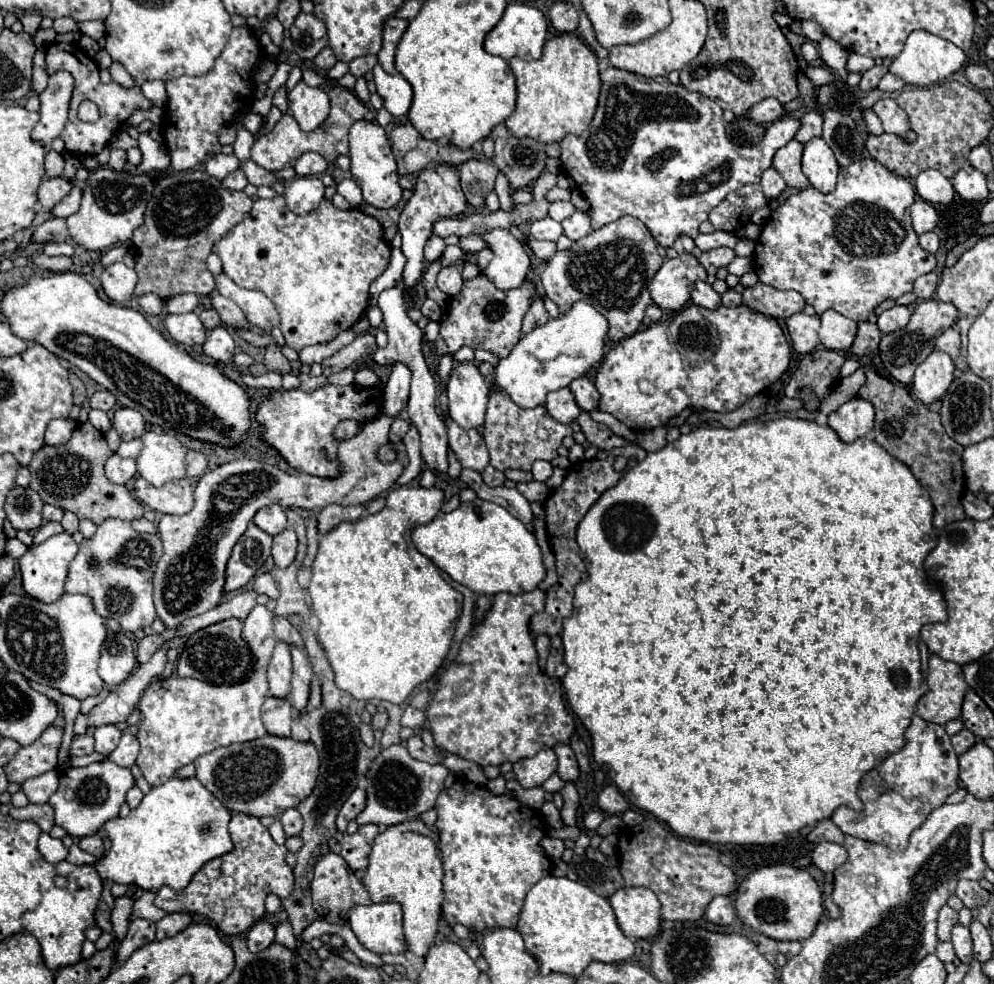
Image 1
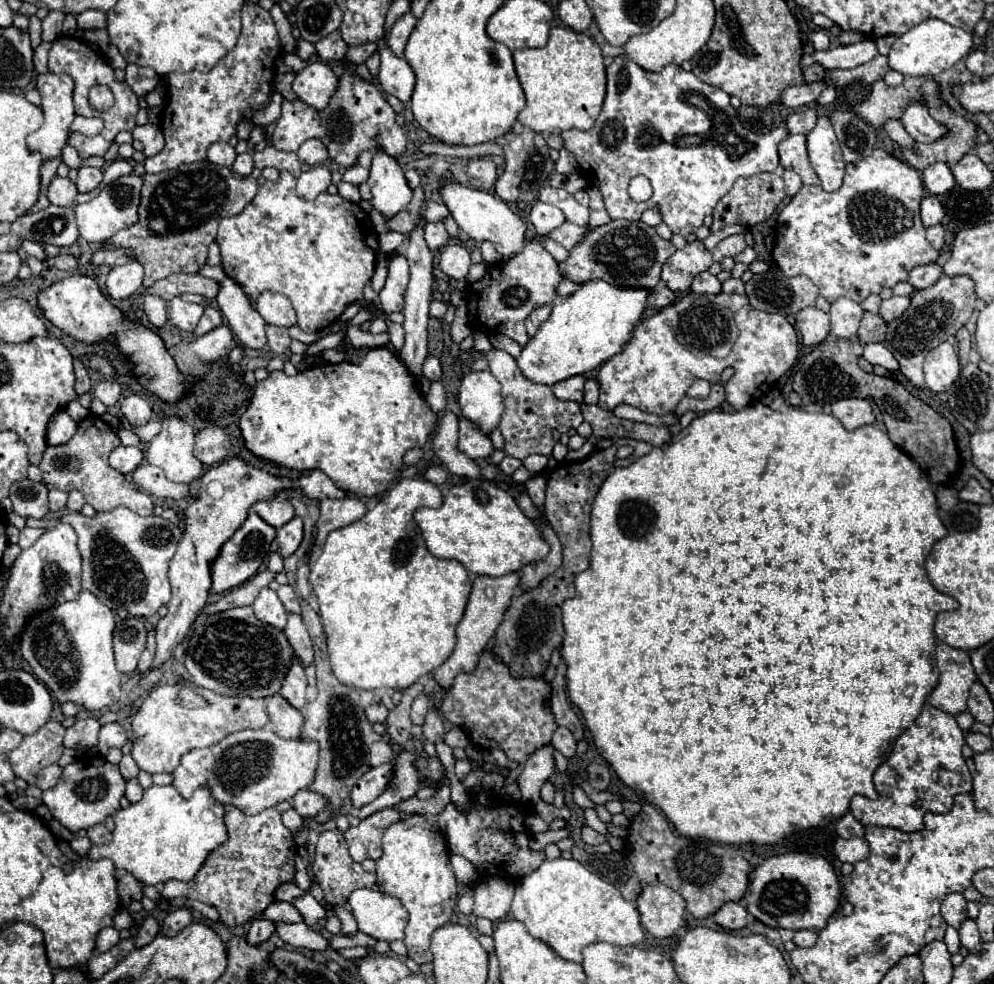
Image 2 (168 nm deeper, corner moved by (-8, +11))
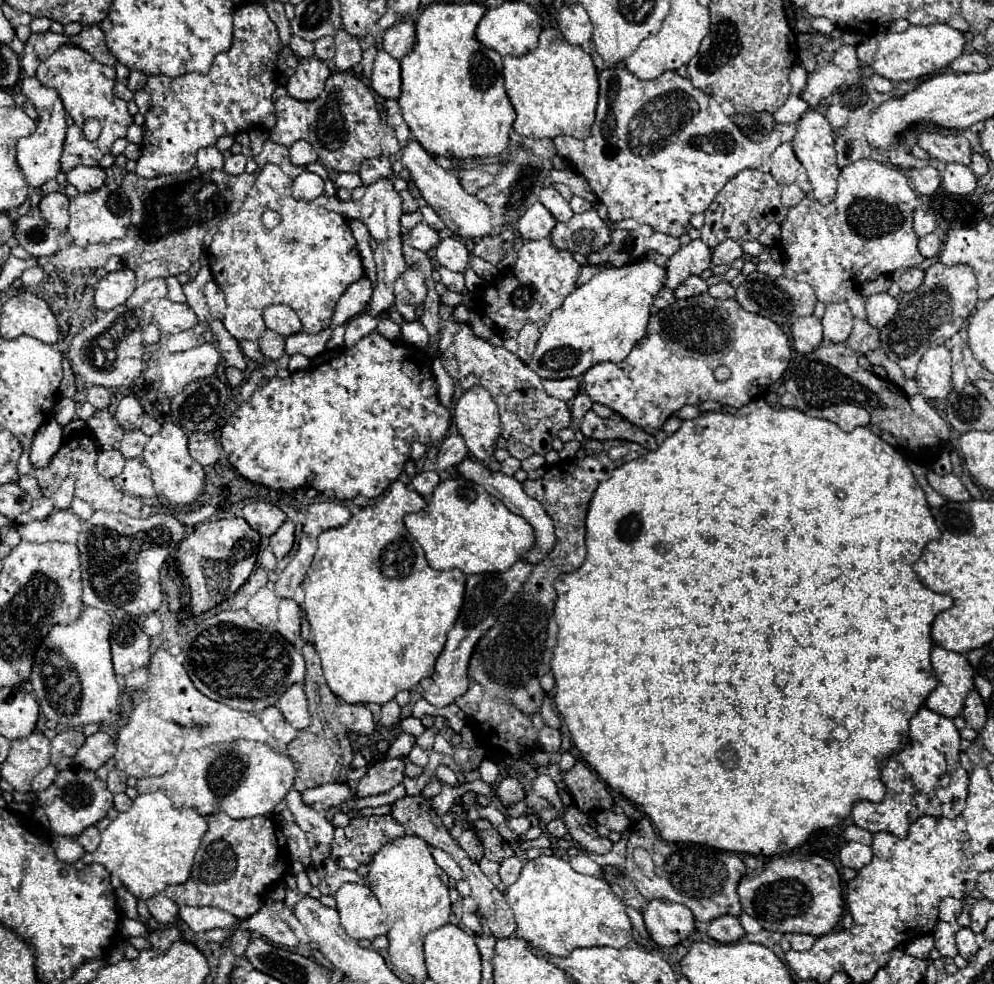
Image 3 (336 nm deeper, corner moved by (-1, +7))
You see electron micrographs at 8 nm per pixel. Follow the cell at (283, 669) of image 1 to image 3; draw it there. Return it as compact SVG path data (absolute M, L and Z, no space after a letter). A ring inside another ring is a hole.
M291 684L279 698L277 708L283 712L285 720L295 728L301 730L309 724L309 712L307 712L307 696L303 692L301 684Z

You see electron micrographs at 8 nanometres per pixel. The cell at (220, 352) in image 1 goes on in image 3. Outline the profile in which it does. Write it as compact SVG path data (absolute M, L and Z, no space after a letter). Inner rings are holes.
M213 342L161 356L161 392L175 398L189 382L211 376L219 360L219 348Z

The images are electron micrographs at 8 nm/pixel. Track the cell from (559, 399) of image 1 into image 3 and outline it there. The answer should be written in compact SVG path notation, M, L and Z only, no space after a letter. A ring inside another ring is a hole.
M563 378L563 380L545 380L545 392L553 398L559 398L563 402L569 402L577 390L579 390L581 382L579 378Z

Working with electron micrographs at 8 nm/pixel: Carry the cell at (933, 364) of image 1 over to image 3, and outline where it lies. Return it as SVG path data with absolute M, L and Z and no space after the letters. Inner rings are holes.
M945 346L927 350L917 366L915 380L927 400L945 398L951 392L951 352Z

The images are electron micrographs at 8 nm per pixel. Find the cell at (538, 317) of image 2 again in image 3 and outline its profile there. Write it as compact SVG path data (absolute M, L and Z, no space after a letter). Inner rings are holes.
M527 322L521 330L519 330L519 336L517 336L517 344L519 344L519 358L523 362L527 362L533 354L533 348L535 348L535 342L539 338L539 326L533 324L533 322Z

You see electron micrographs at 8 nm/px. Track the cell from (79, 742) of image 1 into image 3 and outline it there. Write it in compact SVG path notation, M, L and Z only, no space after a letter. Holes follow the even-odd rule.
M73 728L73 730L65 730L61 734L57 734L51 744L53 744L53 760L59 760L63 756L75 756L77 750L83 746L85 742L85 732L81 728Z

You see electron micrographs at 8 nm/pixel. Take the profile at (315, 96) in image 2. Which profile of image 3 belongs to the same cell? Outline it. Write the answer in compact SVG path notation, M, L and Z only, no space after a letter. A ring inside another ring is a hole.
M315 56L299 62L295 74L289 78L287 92L297 100L315 100L321 96L325 80L329 78L329 68Z

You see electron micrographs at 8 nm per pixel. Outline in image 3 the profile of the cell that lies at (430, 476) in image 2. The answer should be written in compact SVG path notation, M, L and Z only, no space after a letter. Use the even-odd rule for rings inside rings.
M427 470L427 472L421 472L421 474L417 474L415 476L415 480L413 480L413 486L415 486L415 490L417 492L421 492L423 496L433 496L433 492L435 492L435 488L437 488L437 484L441 482L441 478L439 478L439 474L437 472L431 472L431 470Z

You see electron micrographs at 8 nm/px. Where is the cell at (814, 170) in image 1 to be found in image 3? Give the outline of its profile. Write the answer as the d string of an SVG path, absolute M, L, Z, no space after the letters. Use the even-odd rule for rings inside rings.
M811 110L801 118L799 130L797 130L795 140L793 140L793 148L795 148L799 162L803 164L803 168L809 174L809 182L813 186L813 198L817 198L823 204L831 202L835 196L835 190L837 190L839 168L835 164L835 152L833 152L833 130L827 124L827 120L823 118L823 114Z

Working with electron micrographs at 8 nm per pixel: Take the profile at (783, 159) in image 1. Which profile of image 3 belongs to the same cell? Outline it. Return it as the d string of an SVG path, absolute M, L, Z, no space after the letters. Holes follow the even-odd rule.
M791 142L781 144L771 156L771 176L783 184L797 184L805 194L811 194L811 184L803 164L797 160Z

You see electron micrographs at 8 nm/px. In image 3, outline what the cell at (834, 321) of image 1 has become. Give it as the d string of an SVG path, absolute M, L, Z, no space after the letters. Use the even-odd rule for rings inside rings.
M845 302L827 304L823 314L823 338L827 342L845 342L853 330L853 314Z

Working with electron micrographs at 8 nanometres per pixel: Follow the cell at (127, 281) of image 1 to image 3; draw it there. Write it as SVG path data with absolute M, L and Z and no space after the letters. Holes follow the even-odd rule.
M121 268L117 272L109 272L103 276L95 290L95 304L101 310L115 308L123 304L135 290L135 270L133 268Z

